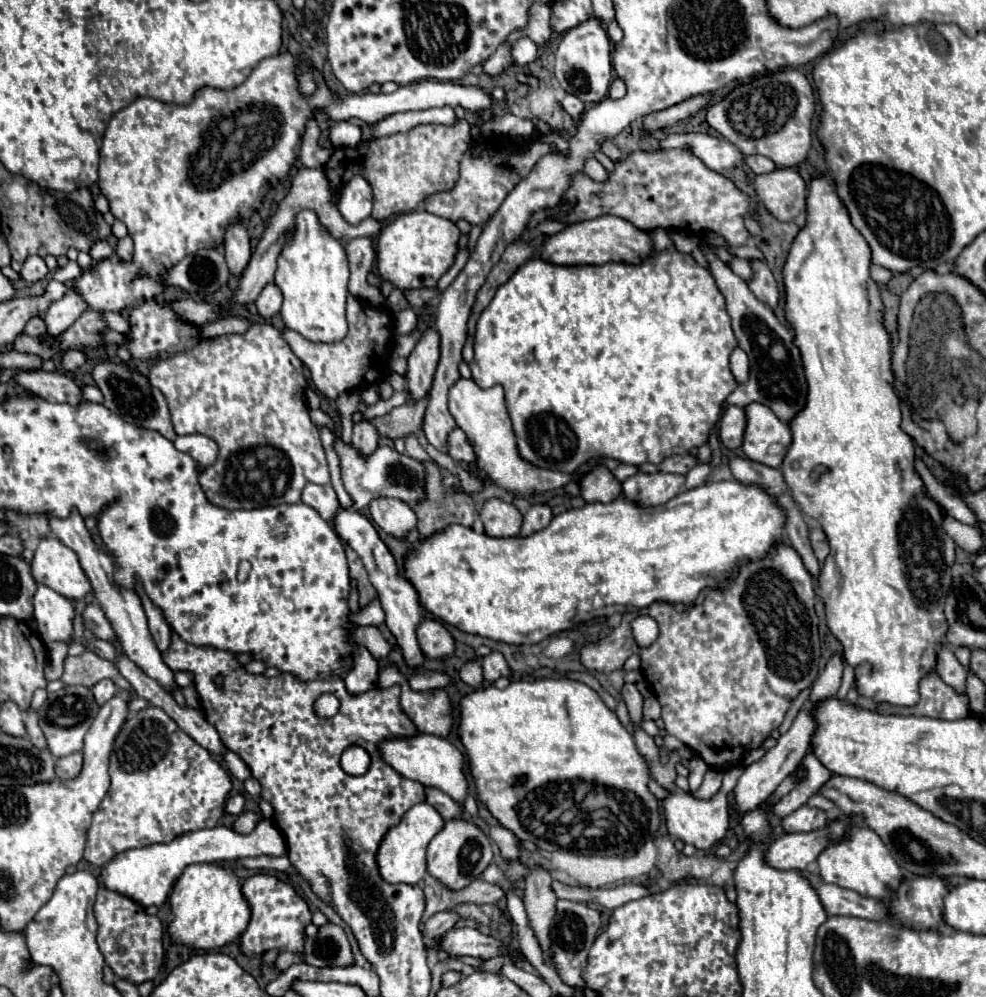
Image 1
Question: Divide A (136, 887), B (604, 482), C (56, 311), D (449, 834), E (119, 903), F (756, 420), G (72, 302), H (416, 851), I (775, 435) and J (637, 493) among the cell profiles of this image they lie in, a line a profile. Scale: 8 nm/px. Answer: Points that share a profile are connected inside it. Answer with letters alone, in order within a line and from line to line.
A
B
C G
D
E
F I
H
J

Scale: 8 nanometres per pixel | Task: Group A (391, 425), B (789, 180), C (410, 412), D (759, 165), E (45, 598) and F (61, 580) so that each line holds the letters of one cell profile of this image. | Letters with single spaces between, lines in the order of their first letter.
A C
B
D
E
F

